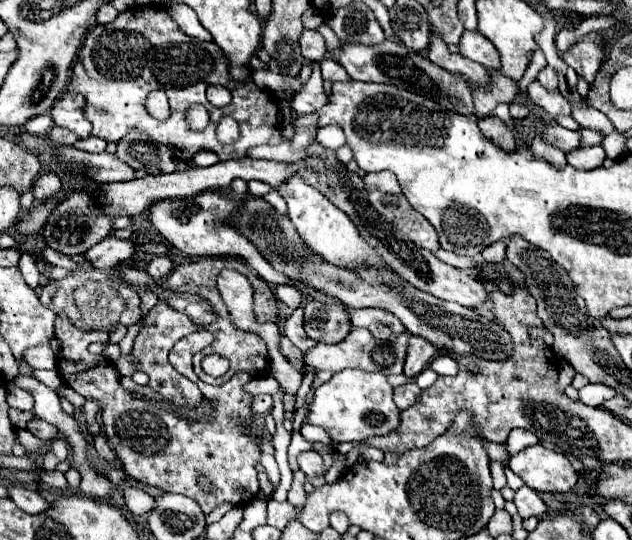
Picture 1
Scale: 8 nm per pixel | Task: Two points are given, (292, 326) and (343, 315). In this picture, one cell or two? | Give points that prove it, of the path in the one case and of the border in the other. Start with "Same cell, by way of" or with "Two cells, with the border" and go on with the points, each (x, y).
Two cells, with the border (303, 305), (304, 328), (306, 330), (307, 337), (310, 337), (314, 342), (317, 343)

